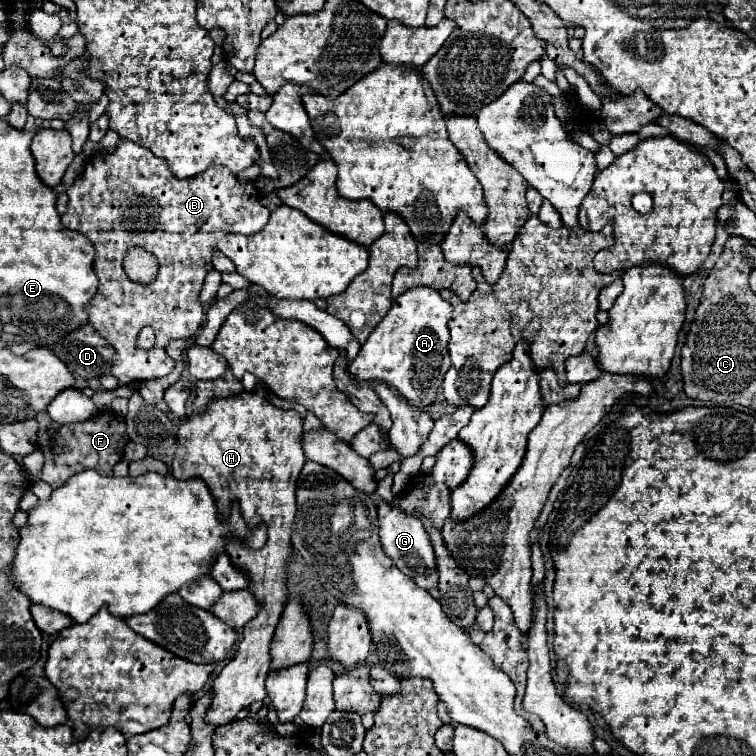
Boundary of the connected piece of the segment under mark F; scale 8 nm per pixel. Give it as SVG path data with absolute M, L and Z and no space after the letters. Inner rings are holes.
M99 410L95 416L91 416L85 422L77 422L77 424L55 424L51 422L49 414L35 414L37 422L39 422L39 450L45 456L43 462L43 470L41 470L41 480L45 480L51 488L59 488L65 484L65 480L69 480L73 474L77 474L79 470L97 470L103 476L109 476L113 466L123 458L123 450L125 444L129 442L127 436L127 424L123 418L117 416L117 412L109 410Z

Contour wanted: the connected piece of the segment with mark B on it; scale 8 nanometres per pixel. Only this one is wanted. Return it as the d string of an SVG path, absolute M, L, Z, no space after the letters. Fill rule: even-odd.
M119 140L115 152L101 150L87 160L83 174L77 176L73 186L67 190L67 196L69 204L67 212L61 216L61 224L69 230L85 234L95 248L95 274L99 278L99 288L87 306L87 314L89 324L115 350L111 374L119 380L119 386L167 376L175 368L175 362L165 354L165 344L175 338L195 336L199 326L203 324L205 312L203 306L199 306L199 292L211 268L215 234L255 234L269 220L269 210L259 202L259 190L253 182L241 186L225 166L211 166L195 178L181 180L171 172L167 162L151 154L151 150L139 144L135 146L135 142L131 140ZM131 244L137 244L147 252L153 252L159 260L159 276L149 286L133 284L123 270L123 256ZM145 326L151 326L155 330L155 346L151 350L137 348L139 330Z

